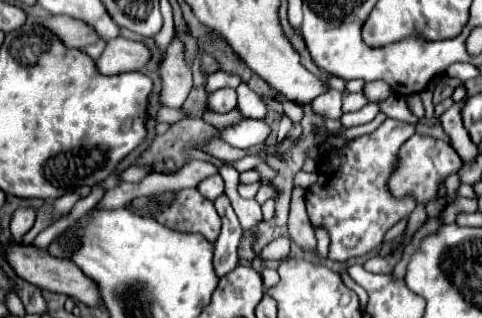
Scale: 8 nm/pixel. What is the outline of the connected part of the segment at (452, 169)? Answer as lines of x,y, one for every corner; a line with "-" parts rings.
413,135
409,141
403,143
403,147
399,151
399,167
389,179
389,189
393,189
393,195
397,195
397,197
411,193
417,199
417,203
427,203
429,199
435,197
439,183
447,175
457,173
461,169
461,165
463,165
461,157
449,143
431,139
431,137
423,137
423,135

